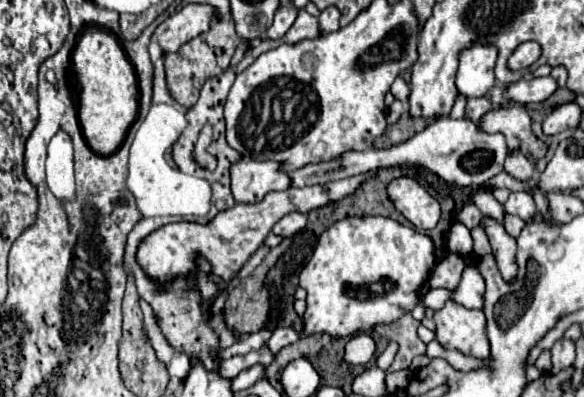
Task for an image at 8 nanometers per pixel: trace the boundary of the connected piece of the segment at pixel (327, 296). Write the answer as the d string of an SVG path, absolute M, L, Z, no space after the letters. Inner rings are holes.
M386 216L344 218L318 238L310 262L300 272L300 286L308 292L304 330L346 338L378 324L392 324L420 302L420 286L434 270L434 242L428 234Z

